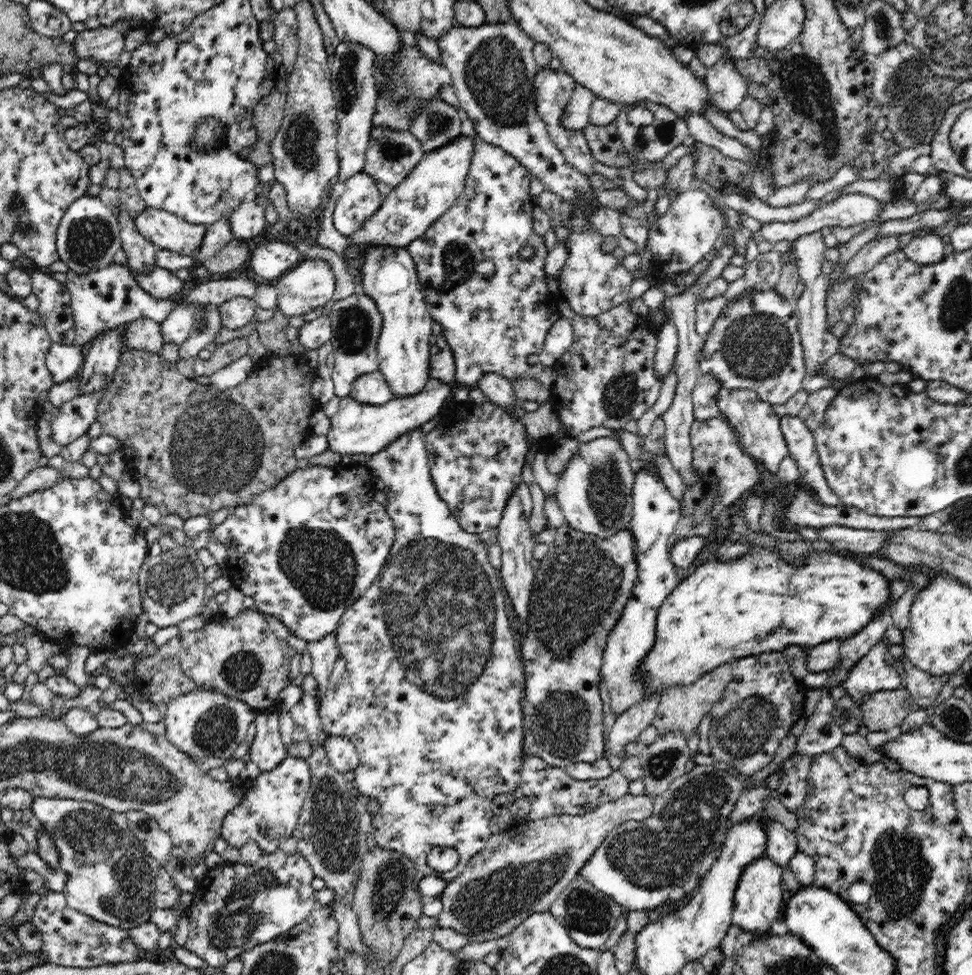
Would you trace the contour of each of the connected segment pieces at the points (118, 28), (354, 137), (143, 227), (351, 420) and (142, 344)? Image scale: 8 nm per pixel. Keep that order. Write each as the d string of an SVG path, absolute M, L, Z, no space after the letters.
M114 23L109 27L80 31L73 45L79 60L94 56L97 60L117 61L124 48L124 30L134 29L128 23Z
M340 41L330 58L330 88L334 94L339 125L337 153L342 183L351 175L364 172L365 154L371 136L371 119L379 94L375 79L375 58L375 52L369 48L348 41Z
M147 206L132 217L137 232L154 247L192 254L202 245L207 225L192 224L168 212Z
M428 380L424 389L416 394L396 397L380 406L355 401L348 395L339 400L337 412L330 418L330 430L326 432L326 450L341 455L380 452L390 442L396 440L406 430L414 430L440 413L446 398L452 398L450 384L438 380Z
M150 318L129 323L129 328L123 335L126 338L127 349L138 349L152 354L159 354L165 343L161 326Z

